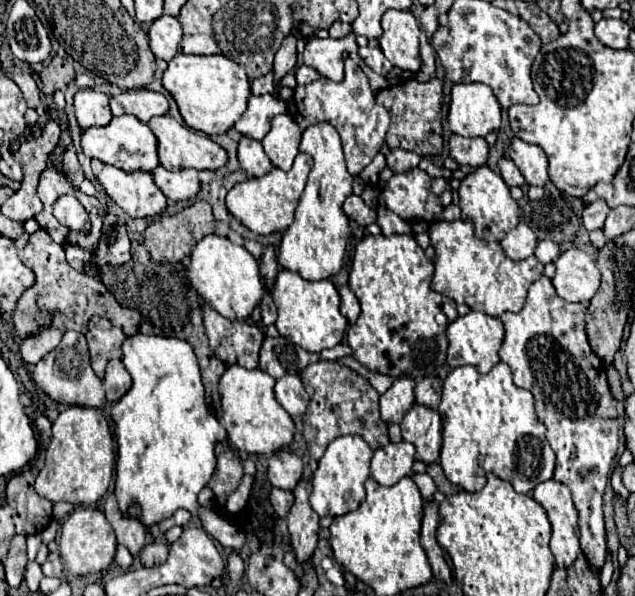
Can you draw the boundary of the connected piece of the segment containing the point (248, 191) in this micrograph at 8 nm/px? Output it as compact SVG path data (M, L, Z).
M300 153L294 159L292 169L280 171L280 169L272 169L268 175L258 177L258 179L248 179L244 183L234 185L234 189L226 195L226 207L228 211L240 219L250 231L258 233L258 235L268 235L272 231L284 231L288 229L288 225L292 225L294 221L294 211L298 207L298 199L306 187L306 179L308 173L312 169L312 157L308 153Z

